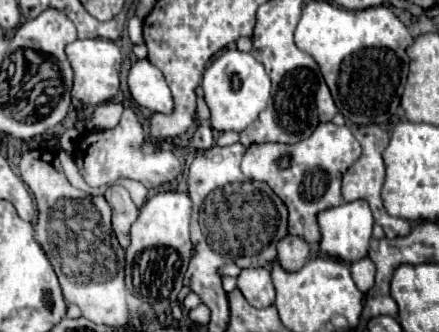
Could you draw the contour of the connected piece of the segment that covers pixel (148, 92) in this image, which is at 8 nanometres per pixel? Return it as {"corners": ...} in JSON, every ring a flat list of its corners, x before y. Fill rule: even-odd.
{"corners":[[138,59,132,63,128,73,128,89,134,101,150,111,170,113,172,95,162,77,162,71,156,69,148,59]]}

